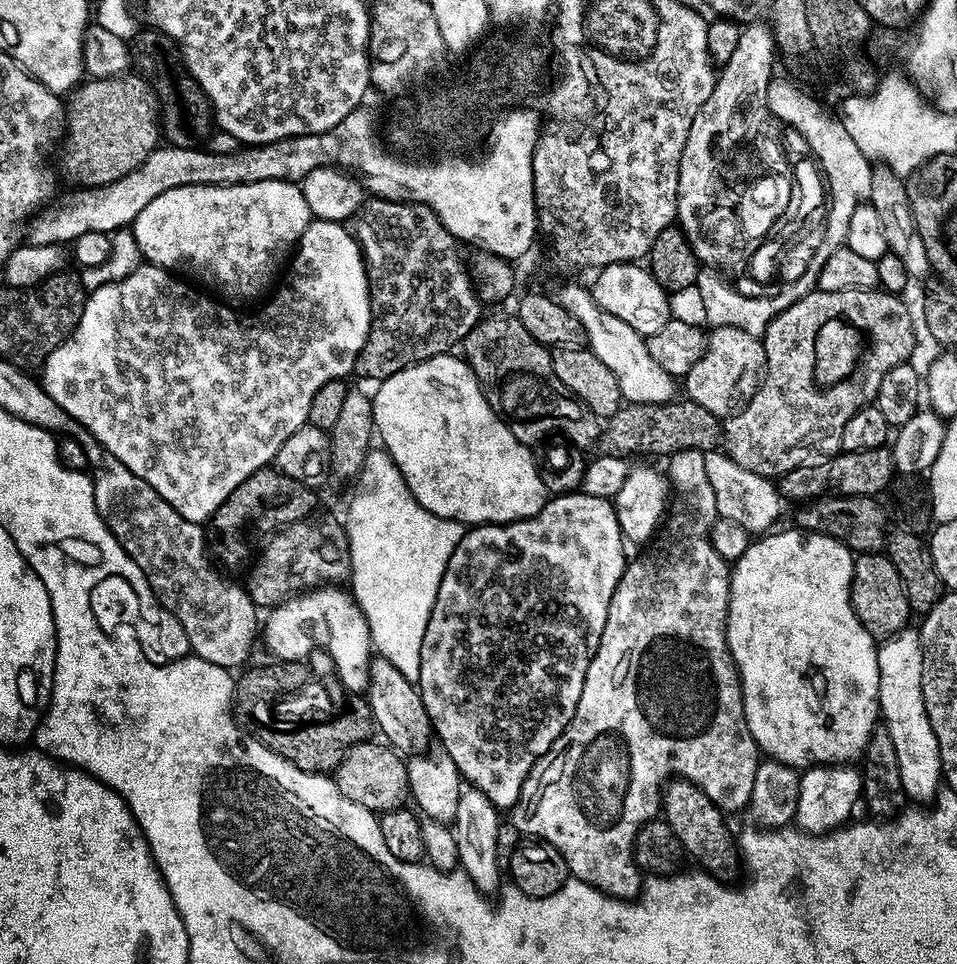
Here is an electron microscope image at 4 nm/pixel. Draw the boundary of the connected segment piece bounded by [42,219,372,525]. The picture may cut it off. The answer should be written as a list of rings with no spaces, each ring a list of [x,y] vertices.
[[[313,219],[294,249],[283,280],[275,289],[276,297],[261,312],[256,312],[253,316],[239,316],[232,309],[235,307],[208,294],[199,296],[195,292],[197,289],[179,275],[167,272],[156,264],[141,262],[133,272],[126,274],[121,280],[98,286],[87,293],[82,318],[72,329],[71,337],[65,339],[64,343],[59,344],[44,359],[44,391],[50,394],[50,398],[54,398],[54,402],[58,402],[58,406],[62,406],[62,410],[66,410],[66,414],[70,414],[70,418],[77,420],[105,450],[114,454],[114,458],[118,458],[122,466],[126,466],[134,474],[138,474],[138,478],[154,486],[156,493],[174,510],[178,510],[182,518],[203,525],[211,520],[218,506],[222,506],[222,502],[230,498],[233,490],[242,482],[246,482],[246,478],[250,478],[250,474],[254,474],[259,468],[269,467],[275,461],[282,442],[286,442],[290,434],[294,434],[308,423],[310,402],[314,402],[314,394],[318,394],[318,390],[322,390],[326,382],[343,380],[353,375],[358,354],[368,340],[369,330],[372,329],[372,307],[368,297],[368,272],[364,269],[364,254],[356,243],[356,237],[343,223]]]

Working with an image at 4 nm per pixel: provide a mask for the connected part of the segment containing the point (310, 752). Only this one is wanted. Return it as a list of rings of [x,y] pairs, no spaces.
[[[352,698],[343,707],[344,716],[340,716],[336,724],[324,724],[324,728],[308,728],[308,732],[268,732],[268,728],[264,728],[264,732],[260,732],[260,741],[274,750],[274,754],[298,766],[298,770],[317,774],[335,773],[348,750],[355,744],[365,743],[371,737],[368,735],[374,732],[372,711],[367,699]]]

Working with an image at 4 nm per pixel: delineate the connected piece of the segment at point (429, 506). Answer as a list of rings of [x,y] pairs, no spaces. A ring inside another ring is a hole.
[[[445,354],[435,356],[429,360],[418,362],[414,366],[406,366],[406,370],[398,370],[390,378],[379,381],[375,385],[376,392],[372,396],[372,422],[375,435],[381,440],[383,451],[388,453],[388,457],[398,466],[398,470],[406,486],[412,491],[415,498],[430,514],[441,516],[447,520],[456,520],[465,526],[479,526],[482,524],[513,524],[515,520],[525,520],[534,514],[538,514],[544,509],[545,500],[549,499],[550,493],[542,486],[542,478],[536,469],[536,458],[533,449],[522,443],[509,430],[508,425],[501,420],[498,413],[490,406],[490,402],[484,396],[479,382],[472,374],[472,368],[468,361],[456,354]]]

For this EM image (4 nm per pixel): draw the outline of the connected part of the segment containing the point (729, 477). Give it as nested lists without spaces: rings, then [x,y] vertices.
[[[723,450],[708,451],[704,453],[704,457],[706,475],[710,477],[710,486],[714,486],[717,517],[734,518],[734,522],[746,526],[746,530],[753,534],[767,533],[773,527],[771,524],[780,516],[782,497],[779,487],[767,476],[742,470],[742,466],[738,466],[738,462],[730,459]]]

